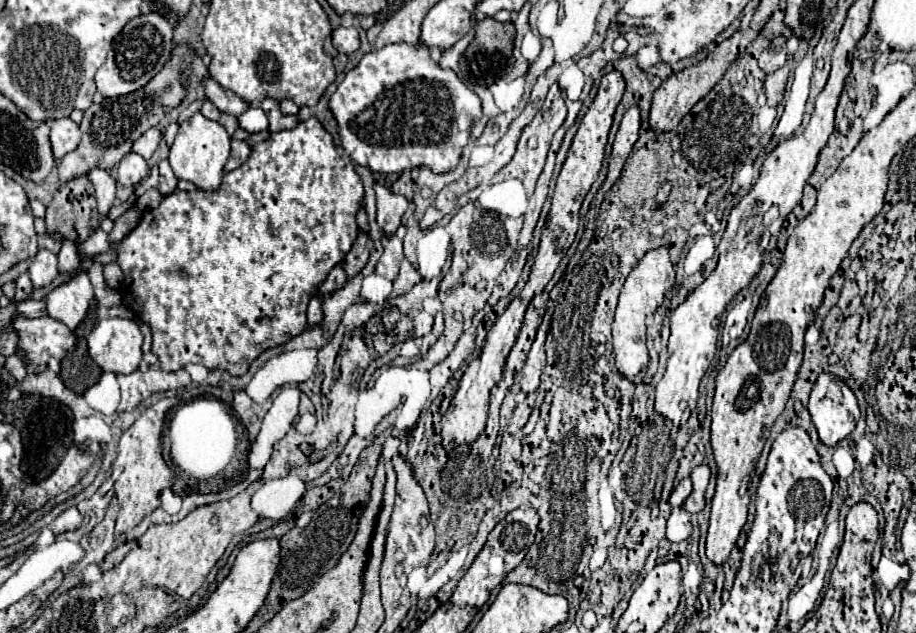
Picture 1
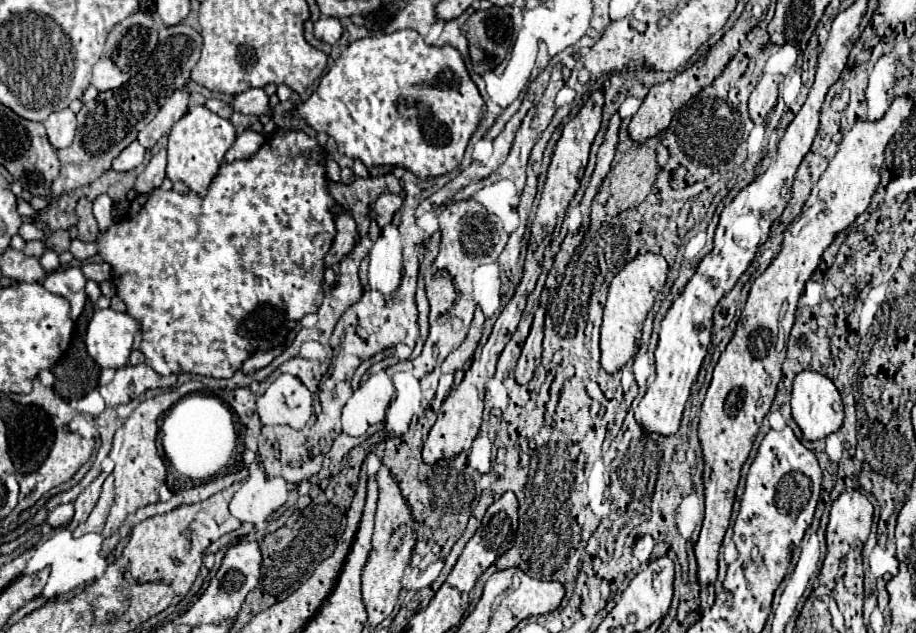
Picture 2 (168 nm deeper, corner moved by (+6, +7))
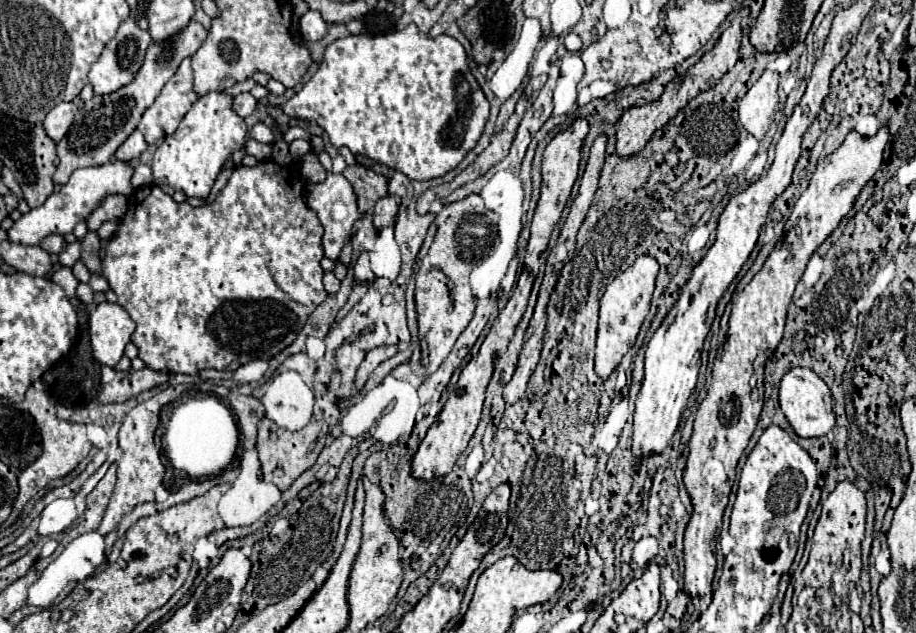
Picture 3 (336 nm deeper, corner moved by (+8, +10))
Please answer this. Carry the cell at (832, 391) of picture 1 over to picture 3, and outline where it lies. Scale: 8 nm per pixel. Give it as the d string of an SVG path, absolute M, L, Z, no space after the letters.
M795 367L781 379L779 405L799 437L823 437L835 425L831 391L825 385L825 381L815 371L811 371L807 367Z

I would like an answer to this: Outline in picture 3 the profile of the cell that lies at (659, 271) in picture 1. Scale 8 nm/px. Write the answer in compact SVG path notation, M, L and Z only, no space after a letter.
M641 255L635 263L617 275L609 285L605 295L601 297L601 313L599 313L599 331L597 331L597 349L595 349L595 373L601 379L607 379L613 369L621 363L623 355L631 349L645 321L651 305L651 295L655 291L655 279L659 273L659 263L651 255Z

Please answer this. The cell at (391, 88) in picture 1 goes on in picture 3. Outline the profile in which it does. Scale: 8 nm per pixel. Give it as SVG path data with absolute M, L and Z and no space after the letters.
M413 23L389 35L349 35L333 41L325 49L317 73L279 109L293 119L317 123L337 149L349 147L355 155L367 155L417 181L443 177L447 171L455 169L467 151L477 145L489 117L489 101L469 71L463 45L449 35L435 39L421 35Z

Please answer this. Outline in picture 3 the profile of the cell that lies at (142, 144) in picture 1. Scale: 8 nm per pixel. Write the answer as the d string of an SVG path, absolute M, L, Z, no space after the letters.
M185 59L179 65L177 73L171 77L171 81L163 87L155 103L143 113L143 119L137 129L143 133L149 145L161 141L167 133L175 133L181 119L197 99L199 95L193 89L191 59Z

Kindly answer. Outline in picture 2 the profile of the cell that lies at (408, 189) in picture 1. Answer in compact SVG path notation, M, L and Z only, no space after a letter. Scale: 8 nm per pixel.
M385 174L379 178L355 178L351 184L343 186L331 180L331 196L345 210L349 210L357 222L359 236L365 236L369 230L369 210L373 202L383 194L401 194L401 182L393 174Z

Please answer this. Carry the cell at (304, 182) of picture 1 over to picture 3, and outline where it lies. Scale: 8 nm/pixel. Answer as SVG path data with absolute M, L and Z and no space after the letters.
M261 161L255 167L239 165L233 169L227 185L219 191L217 199L211 205L191 207L189 203L177 203L171 195L163 193L157 185L147 185L137 189L129 197L129 209L121 219L115 235L109 239L105 257L103 257L103 277L107 277L111 289L117 295L117 303L131 315L137 329L131 341L139 349L139 359L145 367L155 371L171 371L171 373L189 373L197 375L203 369L217 369L217 371L235 371L247 361L255 359L271 359L281 349L291 345L305 325L309 313L327 297L323 287L323 269L319 261L323 259L323 225L315 211L311 211L305 203L305 183L299 175L295 163L279 165L275 161Z

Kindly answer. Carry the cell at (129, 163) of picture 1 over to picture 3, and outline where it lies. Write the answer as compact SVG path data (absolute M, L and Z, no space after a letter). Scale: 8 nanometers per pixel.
M133 131L129 135L129 139L115 151L113 159L117 161L123 161L123 163L131 163L131 161L137 161L139 155L147 149L147 143L143 139L143 135L139 131Z

